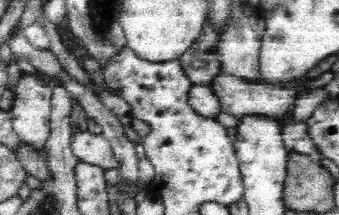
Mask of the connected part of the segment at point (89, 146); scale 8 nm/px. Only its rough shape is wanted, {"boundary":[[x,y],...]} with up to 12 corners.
{"boundary":[[88,130],[73,134],[79,161],[101,172],[118,167],[110,142]]}

